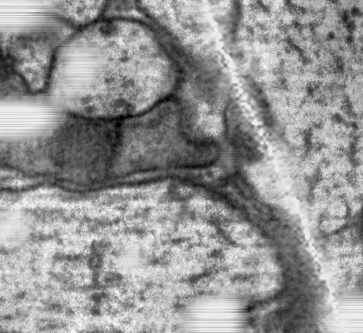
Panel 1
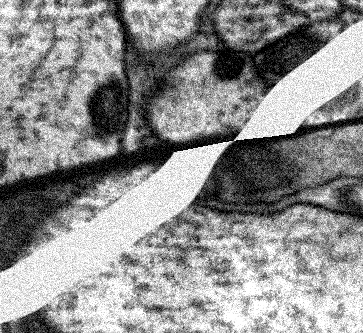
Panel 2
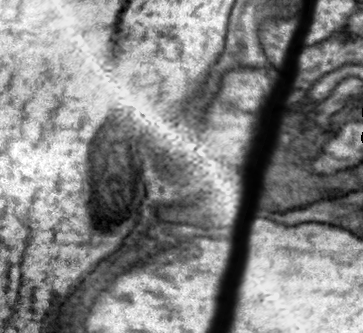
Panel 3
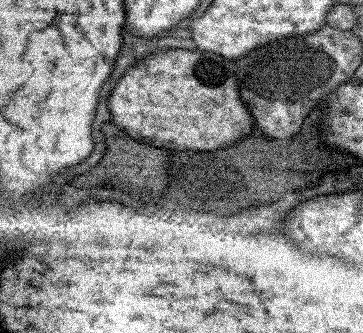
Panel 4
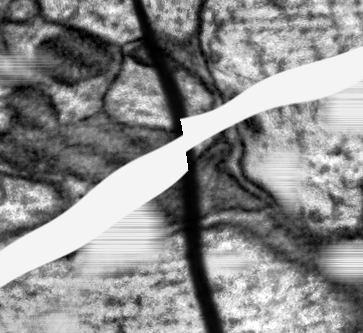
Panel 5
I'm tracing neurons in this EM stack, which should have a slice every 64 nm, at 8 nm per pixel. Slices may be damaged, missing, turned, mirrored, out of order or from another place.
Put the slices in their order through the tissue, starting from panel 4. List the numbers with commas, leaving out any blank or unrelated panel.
4, 5, 2, 1, 3

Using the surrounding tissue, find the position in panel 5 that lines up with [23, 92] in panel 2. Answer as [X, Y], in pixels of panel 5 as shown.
[324, 137]

